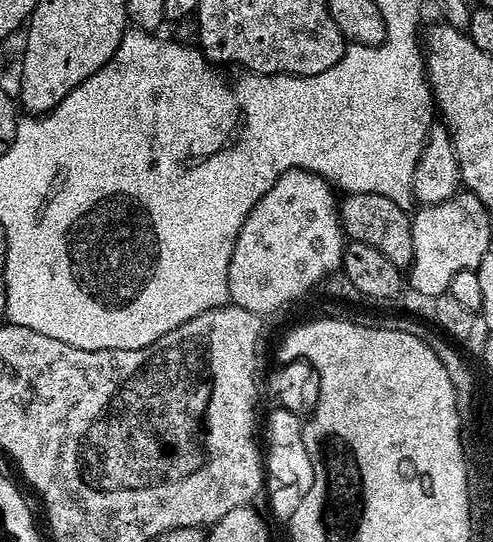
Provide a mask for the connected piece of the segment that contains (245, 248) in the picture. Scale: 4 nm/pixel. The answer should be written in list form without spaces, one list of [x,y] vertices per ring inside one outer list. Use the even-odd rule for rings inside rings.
[[[300,168],[281,174],[257,206],[253,206],[237,234],[237,242],[229,258],[227,295],[230,303],[250,312],[275,312],[282,304],[291,304],[306,292],[318,289],[327,277],[340,271],[345,237],[343,223],[339,220],[339,206],[336,189],[325,178]]]

